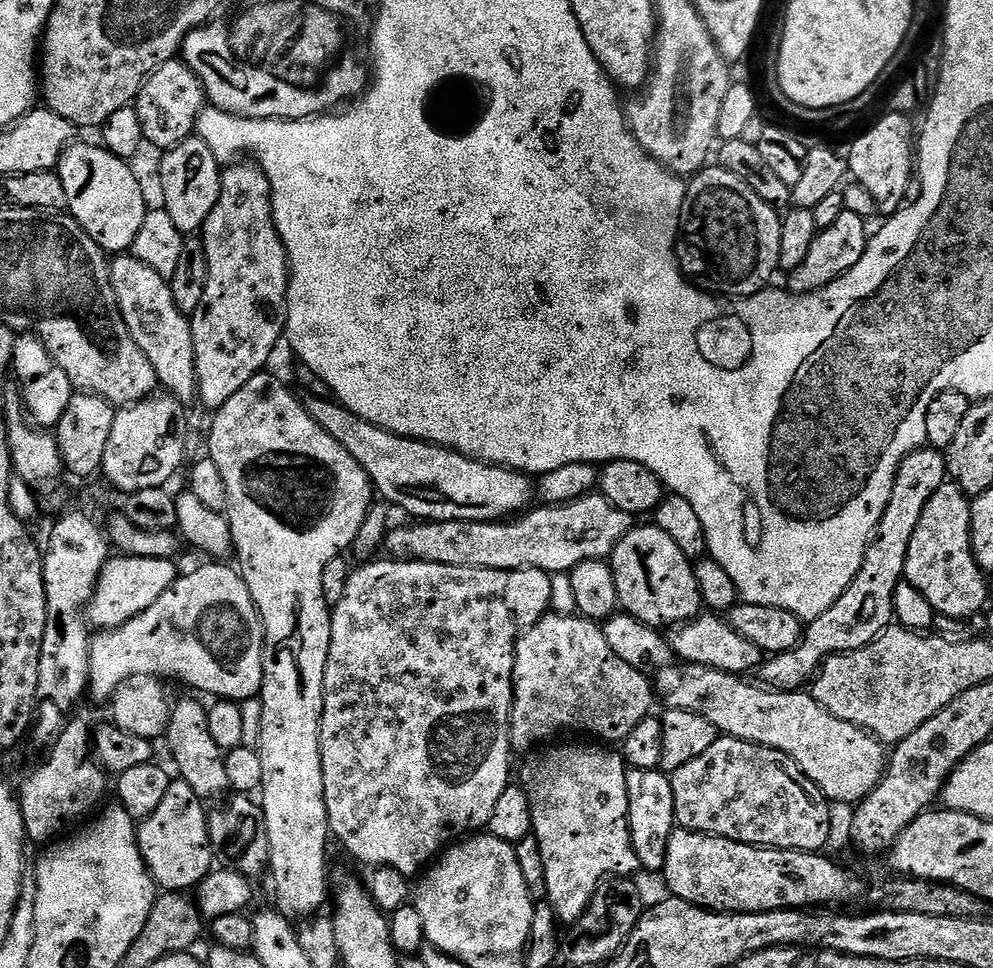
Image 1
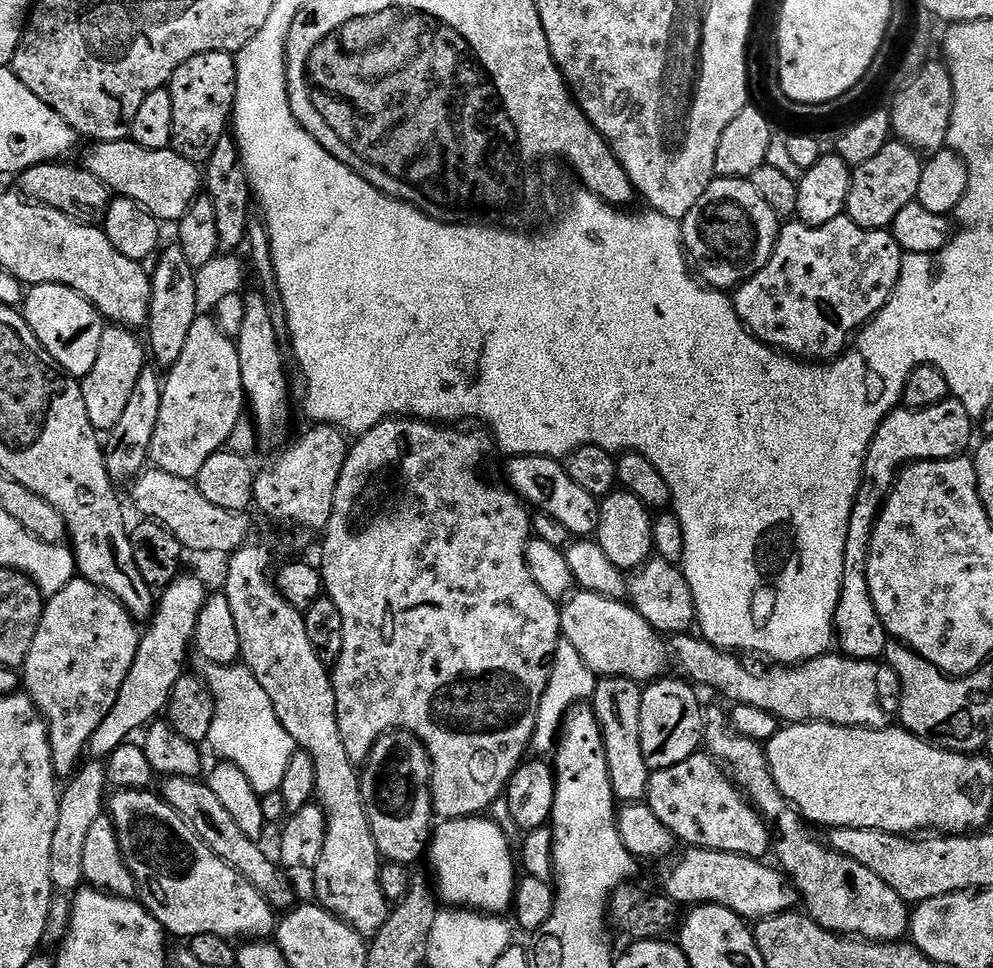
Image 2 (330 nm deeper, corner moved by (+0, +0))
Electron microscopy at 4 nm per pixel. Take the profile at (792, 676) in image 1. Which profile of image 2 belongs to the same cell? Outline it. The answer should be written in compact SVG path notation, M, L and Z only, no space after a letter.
M955 398L943 400L938 406L929 408L906 408L897 406L878 426L874 438L868 447L864 459L864 469L860 475L860 489L856 492L856 501L848 519L848 533L846 534L846 550L844 551L844 577L840 587L840 601L836 607L836 622L834 636L838 641L839 651L851 660L879 661L888 651L890 637L884 628L882 618L878 618L878 610L874 606L874 598L870 598L868 585L868 559L872 535L876 529L876 520L880 517L880 509L892 492L896 484L896 477L910 464L917 464L920 460L955 460L957 456L965 455L969 450L968 443L972 440L972 424L974 417L962 406L962 402Z

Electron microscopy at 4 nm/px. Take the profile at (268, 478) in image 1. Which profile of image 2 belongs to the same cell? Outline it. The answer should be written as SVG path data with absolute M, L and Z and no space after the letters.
M260 294L244 296L246 319L242 334L235 337L238 362L242 362L242 386L250 416L256 419L256 432L276 444L288 432L288 376L284 373L286 352L280 348L266 302Z

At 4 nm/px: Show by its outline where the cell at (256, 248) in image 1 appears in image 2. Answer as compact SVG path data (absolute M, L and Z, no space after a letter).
M197 315L182 355L163 381L162 410L158 410L158 426L154 426L150 460L174 478L195 480L198 470L206 466L206 458L227 445L224 443L240 424L240 415L246 412L235 339L226 335L211 315Z

